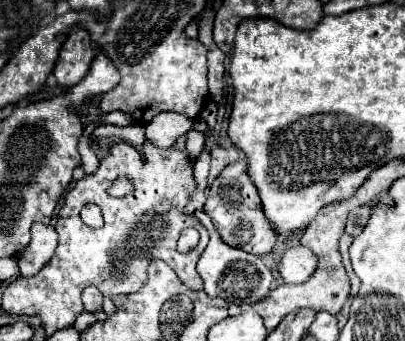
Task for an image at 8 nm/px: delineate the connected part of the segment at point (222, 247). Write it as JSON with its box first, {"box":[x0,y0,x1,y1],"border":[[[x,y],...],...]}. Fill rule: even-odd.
{"box":[197,211,273,305],"border":[[[199,211],[197,219],[209,229],[211,233],[211,241],[207,245],[207,249],[203,251],[199,263],[197,263],[197,271],[205,283],[205,293],[209,297],[221,297],[221,299],[229,299],[229,303],[235,303],[235,305],[253,305],[257,301],[261,301],[263,297],[267,297],[267,293],[271,291],[271,281],[273,281],[273,275],[271,271],[263,265],[261,257],[257,255],[251,255],[243,249],[235,249],[235,247],[229,247],[225,245],[219,235],[215,233],[213,229],[213,223],[211,219]]]}

